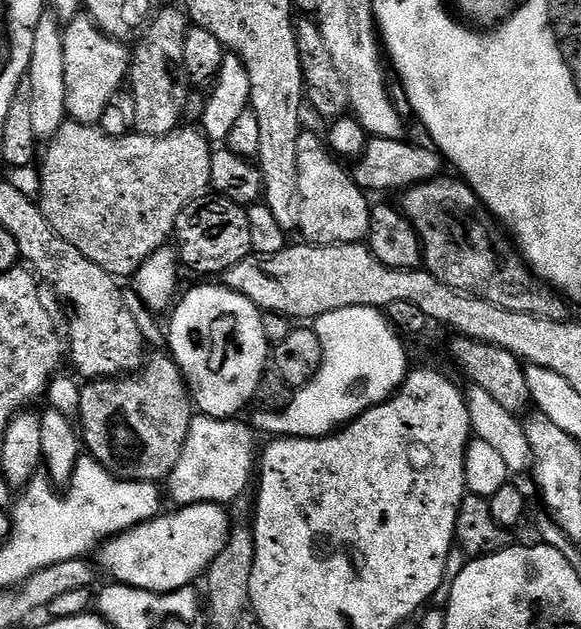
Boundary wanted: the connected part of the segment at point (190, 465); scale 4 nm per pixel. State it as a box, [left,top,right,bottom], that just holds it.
[166,413,258,507]

